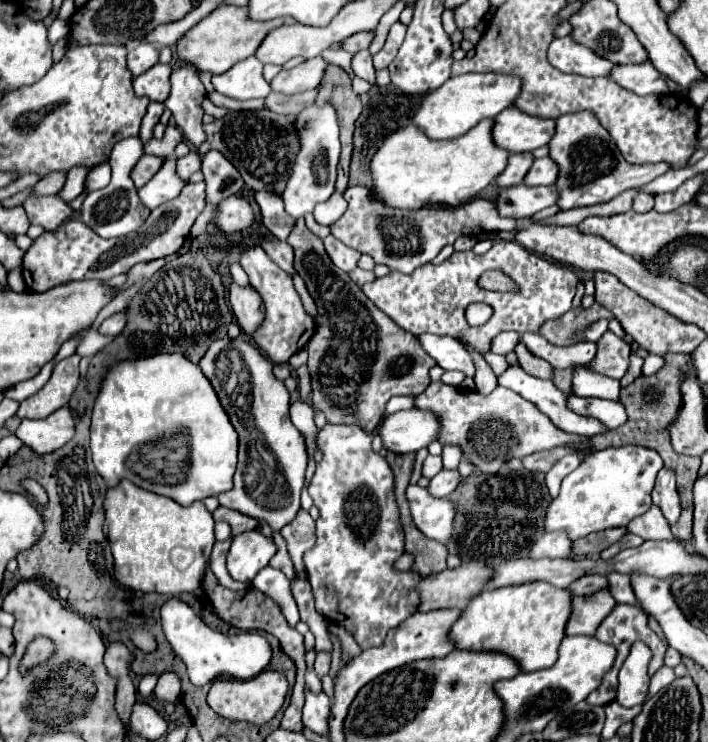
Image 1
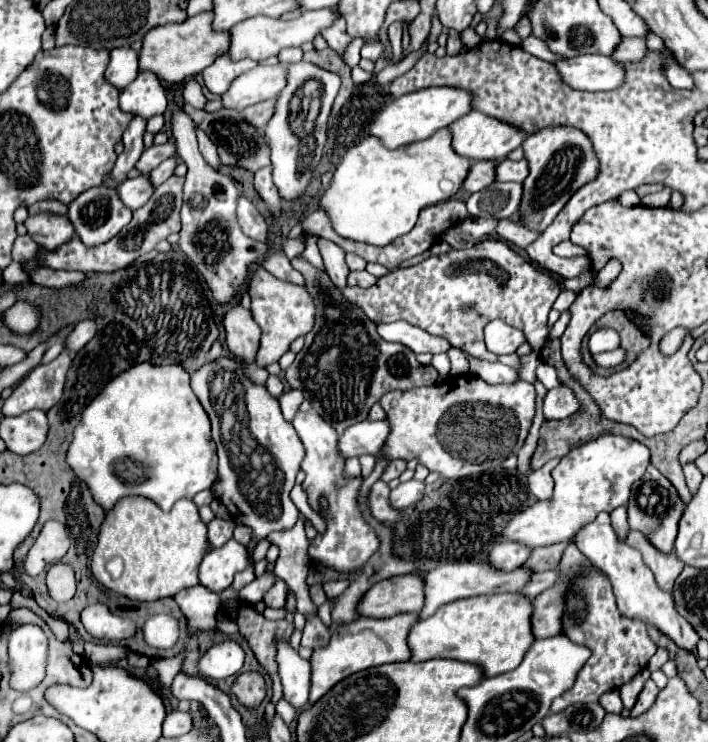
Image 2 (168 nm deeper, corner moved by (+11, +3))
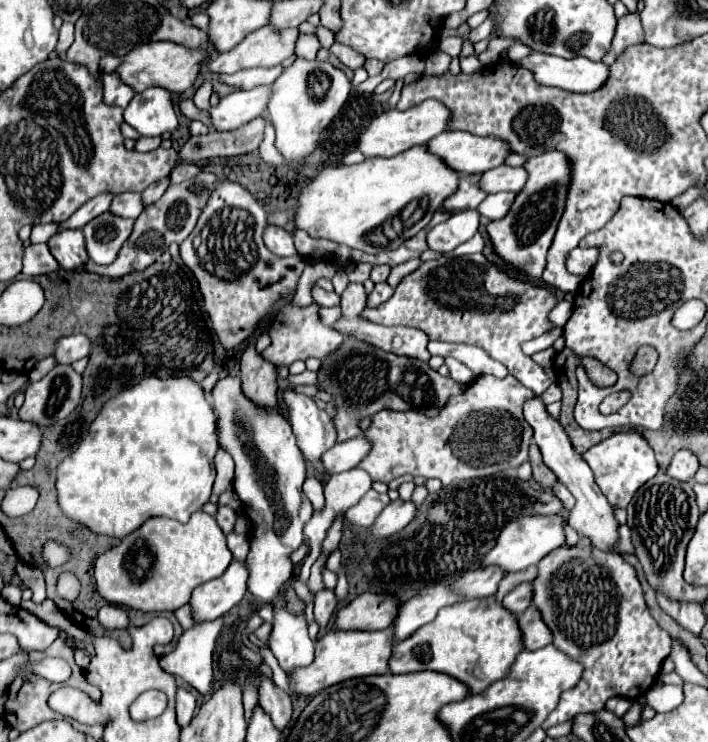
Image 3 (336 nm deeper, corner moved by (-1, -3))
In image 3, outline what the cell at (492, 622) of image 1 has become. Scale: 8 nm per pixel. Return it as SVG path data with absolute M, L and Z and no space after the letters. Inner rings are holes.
M494 596L462 600L448 608L442 608L430 624L418 628L406 640L394 644L392 656L388 660L388 670L392 674L420 672L420 670L436 670L448 674L462 684L468 686L470 694L476 694L494 680L504 678L510 672L512 662L522 650L520 628L516 624L516 616L496 604ZM472 658L472 670L470 670Z

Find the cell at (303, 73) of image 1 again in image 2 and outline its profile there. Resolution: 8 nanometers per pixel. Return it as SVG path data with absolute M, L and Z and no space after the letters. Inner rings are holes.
M282 64L276 66L256 66L256 70L250 70L236 78L228 90L228 94L222 94L224 108L244 110L250 104L274 98L284 90L286 82L286 68Z

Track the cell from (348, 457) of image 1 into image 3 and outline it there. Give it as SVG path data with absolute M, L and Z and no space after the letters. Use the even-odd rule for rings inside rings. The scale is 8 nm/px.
M286 388L282 400L288 408L288 422L298 438L306 462L320 464L320 456L336 444L334 422L314 404L312 398L298 394L294 388Z

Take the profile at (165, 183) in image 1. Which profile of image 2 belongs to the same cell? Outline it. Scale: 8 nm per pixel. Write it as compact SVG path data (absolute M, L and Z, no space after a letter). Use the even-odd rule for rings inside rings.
M140 174L132 180L124 180L118 186L118 194L130 210L138 210L140 206L144 206L152 198L154 186L152 186L152 182L148 182L146 174Z

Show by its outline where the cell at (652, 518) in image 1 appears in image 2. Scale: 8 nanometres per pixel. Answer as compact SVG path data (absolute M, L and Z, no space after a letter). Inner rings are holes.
M632 530L626 542L642 552L644 562L654 572L658 586L662 590L670 592L674 586L674 580L678 578L678 574L684 568L684 562L680 562L676 550L672 550L668 554L660 554L660 550L656 550L656 546L652 546L652 542L648 542L648 538L644 538L644 534L640 534L640 530L636 530L636 532Z

